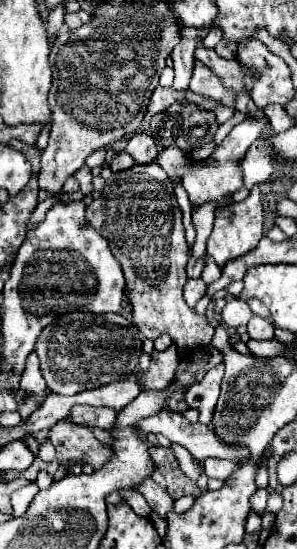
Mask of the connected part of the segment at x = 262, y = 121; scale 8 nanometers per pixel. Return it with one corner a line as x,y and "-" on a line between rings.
249,118
245,122
239,122
229,134
227,138
215,148
215,152
207,158
207,164
201,168
191,168
185,176
183,176
183,188
189,194
189,200
193,206
201,206
209,200
215,200
217,206
225,206
225,196
229,192
235,192
239,188
243,188
243,176
241,176
241,168
239,168
239,160
245,156
245,152
249,150
249,146
265,132
265,128
269,126
267,118

